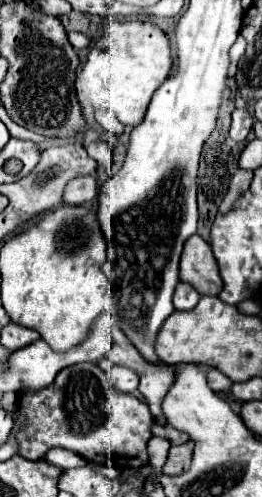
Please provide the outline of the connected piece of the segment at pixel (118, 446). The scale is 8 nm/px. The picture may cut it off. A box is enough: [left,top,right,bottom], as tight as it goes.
[19,363,153,469]

